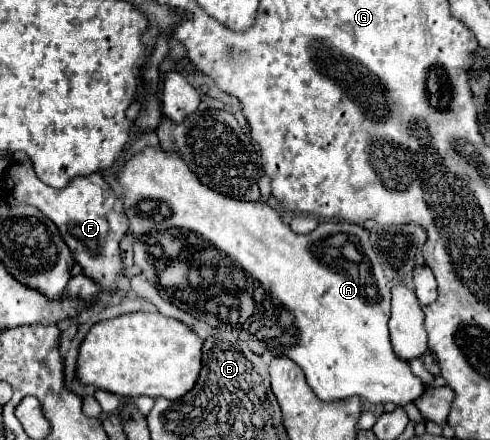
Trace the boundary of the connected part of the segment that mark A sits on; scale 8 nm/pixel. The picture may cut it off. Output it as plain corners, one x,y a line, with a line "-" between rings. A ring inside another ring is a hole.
145,148
135,154
123,166
117,180
125,196
123,204
129,216
129,230
135,232
135,264
147,274
149,268
145,268
145,264
157,264
157,272
165,272
169,264
169,260
165,260
165,248
169,248
169,240
177,240
181,248
185,248
189,240
201,240
201,244
209,244
213,252
229,256
241,272
231,274
223,284
223,310
249,322
251,340
255,340
255,336
259,340
255,342
257,354
271,352
273,356
289,356
299,364
309,386
321,400
335,402
359,396
371,404
391,402
395,406
405,406
423,394
425,386
411,372
409,362
393,352
387,330
391,280
387,278
385,268
369,242
369,232
363,226
349,222
321,222
307,236
295,234
281,222
279,212
267,202
239,202
225,198
203,186
177,154
167,154
155,148
-
141,202
153,202
155,218
139,212

